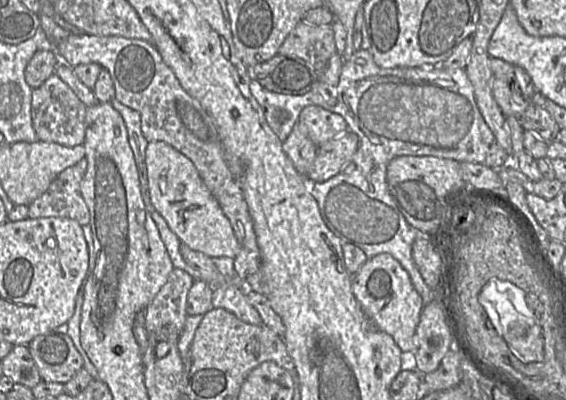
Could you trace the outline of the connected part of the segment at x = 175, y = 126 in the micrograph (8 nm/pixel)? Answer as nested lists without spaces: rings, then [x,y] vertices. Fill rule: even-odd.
[[[72,34],[53,44],[53,49],[71,67],[97,63],[107,70],[114,84],[114,99],[139,112],[141,130],[148,142],[164,141],[193,162],[204,184],[230,221],[240,245],[240,251],[234,259],[236,276],[248,289],[267,296],[253,221],[241,183],[232,174],[225,160],[216,126],[200,102],[183,89],[155,45],[151,41],[121,36]]]

